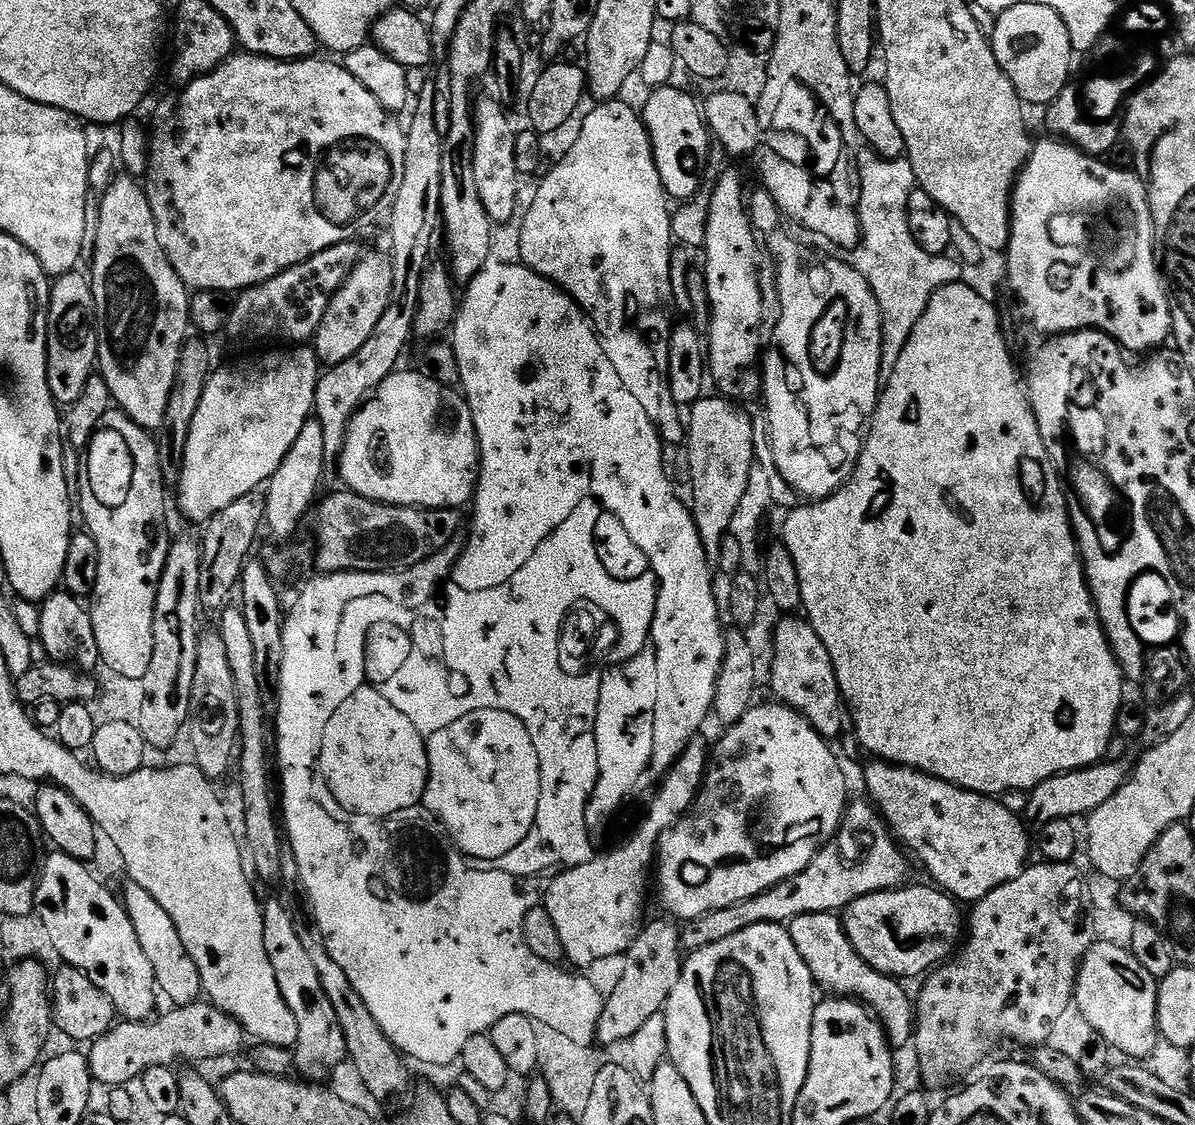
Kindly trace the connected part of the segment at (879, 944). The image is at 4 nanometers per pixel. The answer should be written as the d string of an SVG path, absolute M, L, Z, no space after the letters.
M936 886L908 887L866 894L842 912L844 929L854 950L874 970L897 978L931 973L957 951L966 932L962 912L960 916L961 905L947 892Z

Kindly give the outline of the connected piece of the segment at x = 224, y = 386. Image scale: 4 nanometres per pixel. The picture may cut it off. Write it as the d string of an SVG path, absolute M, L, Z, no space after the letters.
M292 346L284 351L288 352L266 353L260 360L260 368L256 364L244 364L241 368L217 367L212 375L208 377L206 390L202 390L202 402L198 402L198 410L194 413L194 422L190 422L190 434L186 438L186 454L182 462L178 485L180 508L190 519L207 522L211 520L214 514L226 510L226 506L230 506L230 502L242 498L242 494L250 494L257 491L261 486L267 485L268 479L274 474L274 470L278 470L278 466L282 466L282 458L286 458L290 446L294 446L294 441L298 438L298 433L302 430L302 426L306 426L306 422L313 419L316 407L316 387L322 375L322 365L316 359L315 351L311 347Z

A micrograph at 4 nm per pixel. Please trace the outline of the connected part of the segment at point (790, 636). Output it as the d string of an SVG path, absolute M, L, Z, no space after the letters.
M788 614L782 620L772 640L772 692L776 695L773 697L803 714L820 736L833 738L843 730L844 720L846 724L846 705L834 674L834 662L807 619Z

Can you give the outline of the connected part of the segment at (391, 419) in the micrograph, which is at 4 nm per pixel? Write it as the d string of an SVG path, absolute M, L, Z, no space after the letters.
M397 370L390 373L372 393L371 397L364 401L352 415L352 420L348 423L348 433L344 439L344 449L338 457L340 464L340 476L344 479L343 487L350 492L356 492L359 496L365 496L371 500L377 500L383 504L400 504L404 508L450 508L453 510L463 509L473 503L476 495L476 483L480 477L480 447L476 437L476 427L474 418L467 400L456 388L447 388L441 384L435 375L427 374L423 376L420 372L403 372Z

